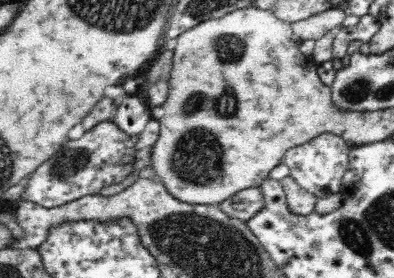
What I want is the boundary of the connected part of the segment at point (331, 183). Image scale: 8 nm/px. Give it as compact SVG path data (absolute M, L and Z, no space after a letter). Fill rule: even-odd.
M325 131L325 133L309 139L307 143L287 151L282 163L289 167L290 176L305 191L323 199L340 193L344 183L345 172L349 167L349 154L352 148L353 146L341 136Z

